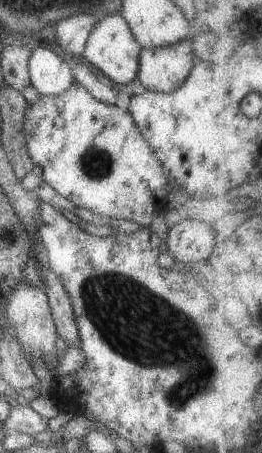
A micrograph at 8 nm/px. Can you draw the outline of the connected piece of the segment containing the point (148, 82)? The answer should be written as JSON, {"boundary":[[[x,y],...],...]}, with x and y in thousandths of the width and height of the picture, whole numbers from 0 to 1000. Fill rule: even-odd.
{"boundary":[[[725,84],[656,99],[542,106],[523,152],[538,188],[565,201],[611,205],[672,196],[748,135],[729,91]]]}

